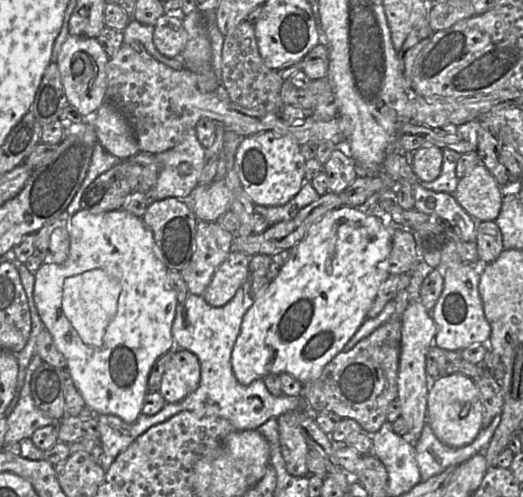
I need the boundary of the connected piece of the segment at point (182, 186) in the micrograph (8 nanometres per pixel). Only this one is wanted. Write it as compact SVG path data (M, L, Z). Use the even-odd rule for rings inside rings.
M189 128L176 146L155 154L161 163L161 170L154 186L156 200L168 197L186 198L199 184L207 162L205 151L197 138L195 128Z

